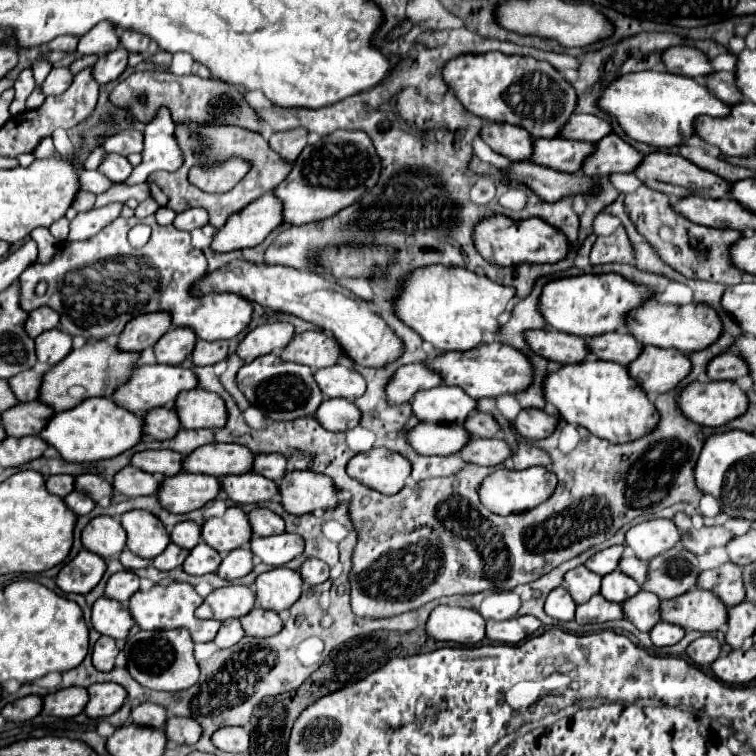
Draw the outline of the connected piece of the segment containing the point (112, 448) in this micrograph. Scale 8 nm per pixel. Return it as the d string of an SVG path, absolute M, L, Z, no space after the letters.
M86 398L76 408L54 414L40 432L40 438L54 446L66 462L96 462L132 448L142 438L142 418L116 406L110 398Z

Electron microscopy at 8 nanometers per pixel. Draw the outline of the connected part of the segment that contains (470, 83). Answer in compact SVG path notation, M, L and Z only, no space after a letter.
M502 52L460 54L442 68L444 82L454 90L460 104L490 122L510 122L528 130L534 138L554 138L572 116L576 92L548 62L530 56L506 56Z

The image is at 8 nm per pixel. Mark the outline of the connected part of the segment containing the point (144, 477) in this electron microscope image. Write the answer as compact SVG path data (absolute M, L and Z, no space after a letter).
M126 466L120 472L114 474L112 488L114 492L120 492L124 496L148 496L158 490L160 480L152 474L146 474L144 470L138 470L134 466Z

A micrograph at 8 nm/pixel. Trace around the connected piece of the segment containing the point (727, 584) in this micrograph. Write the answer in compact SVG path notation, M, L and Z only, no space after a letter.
M724 562L720 568L700 572L696 586L714 592L726 604L726 608L732 608L744 600L742 568L734 562Z

